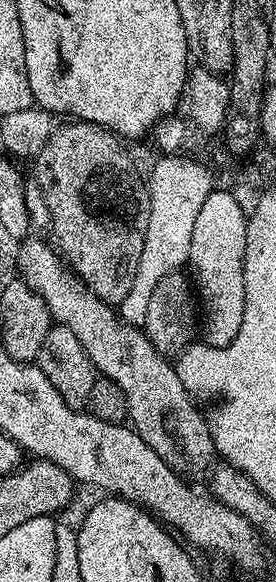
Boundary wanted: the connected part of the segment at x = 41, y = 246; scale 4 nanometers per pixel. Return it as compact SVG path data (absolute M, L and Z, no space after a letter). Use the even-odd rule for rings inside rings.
M31 235L22 242L22 245L23 250L19 253L18 276L34 293L43 296L44 301L47 302L47 310L51 313L52 322L68 325L73 331L73 335L77 335L77 339L81 339L81 347L85 347L96 374L107 377L113 383L117 383L117 387L121 387L121 391L125 391L127 416L135 432L139 433L141 439L145 439L145 443L149 443L149 447L153 447L153 451L157 451L157 455L163 462L176 473L191 478L197 476L198 473L205 472L207 468L210 470L212 468L211 460L216 460L217 454L211 438L211 429L207 425L207 417L199 414L199 409L195 406L198 404L181 383L174 364L164 354L155 350L153 343L147 338L147 334L143 332L142 328L124 321L112 306L106 305L82 281L72 280L60 254L50 244L47 246L41 238Z

